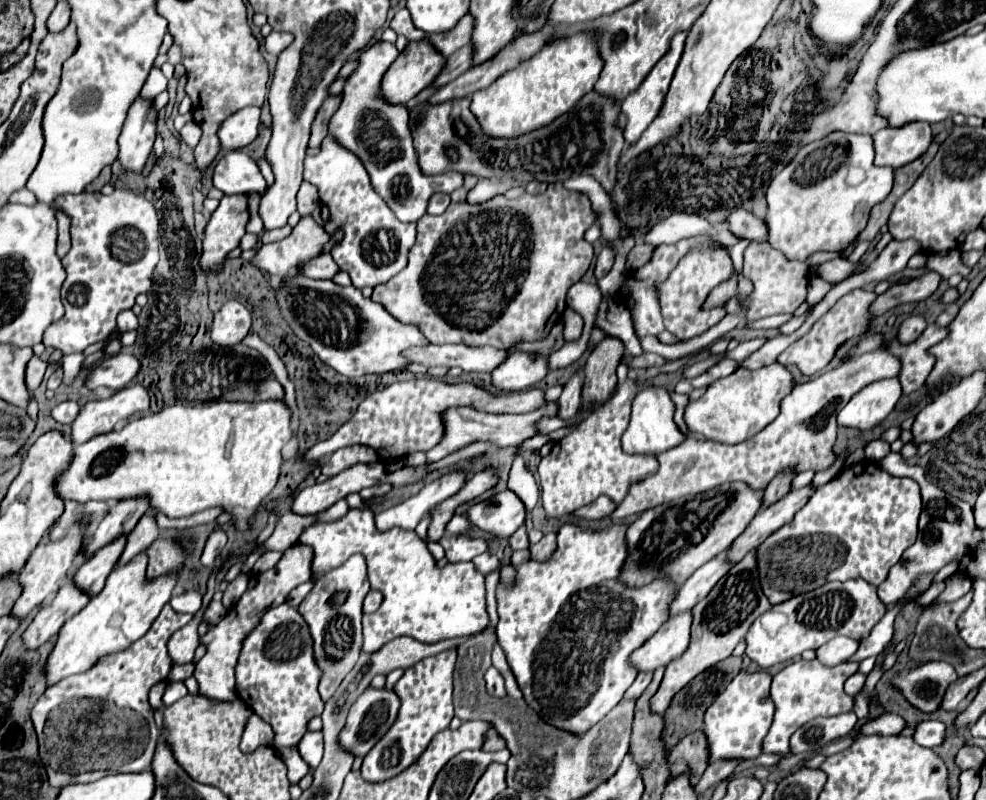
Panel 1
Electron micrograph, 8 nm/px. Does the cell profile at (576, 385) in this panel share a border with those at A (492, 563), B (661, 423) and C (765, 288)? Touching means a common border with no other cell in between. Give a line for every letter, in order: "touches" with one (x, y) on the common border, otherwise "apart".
A: apart
B: apart
C: apart

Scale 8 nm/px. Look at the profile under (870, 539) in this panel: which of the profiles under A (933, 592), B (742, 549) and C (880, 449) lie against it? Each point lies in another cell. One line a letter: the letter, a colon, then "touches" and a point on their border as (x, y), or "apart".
A: apart
B: touches (788, 521)
C: touches (871, 460)

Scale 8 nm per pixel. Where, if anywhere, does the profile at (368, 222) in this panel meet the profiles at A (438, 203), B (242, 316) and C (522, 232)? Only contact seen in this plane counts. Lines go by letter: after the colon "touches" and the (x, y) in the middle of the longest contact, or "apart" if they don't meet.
A: apart
B: apart
C: touches (407, 259)

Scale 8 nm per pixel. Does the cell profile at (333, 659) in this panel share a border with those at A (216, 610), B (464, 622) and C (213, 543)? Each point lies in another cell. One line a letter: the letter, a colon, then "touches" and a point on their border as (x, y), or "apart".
A: apart
B: touches (346, 560)
C: apart

